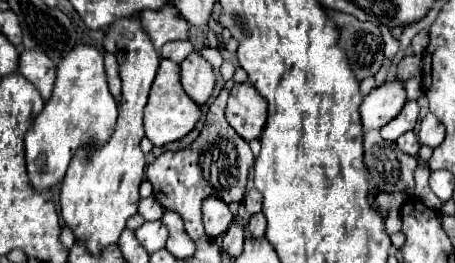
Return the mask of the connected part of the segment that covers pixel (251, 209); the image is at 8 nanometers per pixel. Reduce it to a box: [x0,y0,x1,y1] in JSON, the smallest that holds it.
[244,189,262,213]

